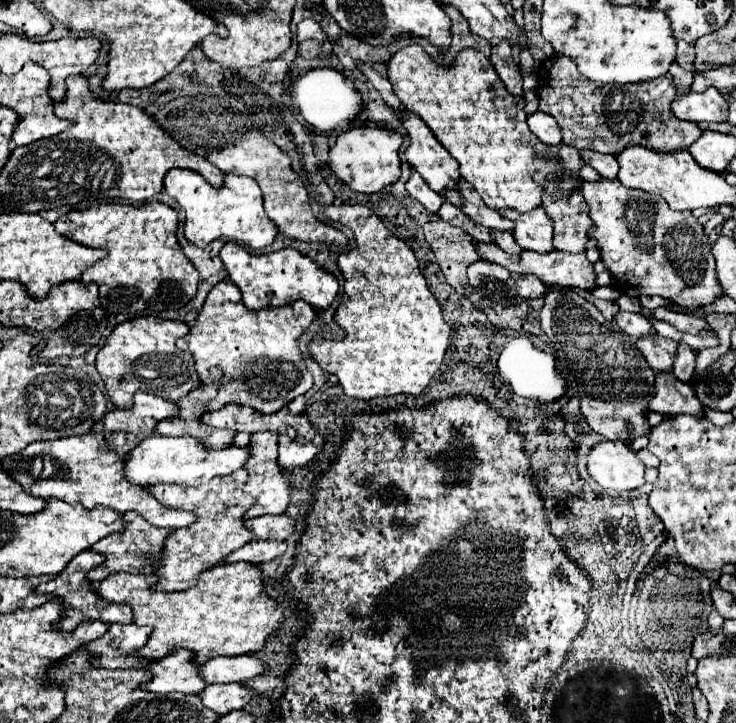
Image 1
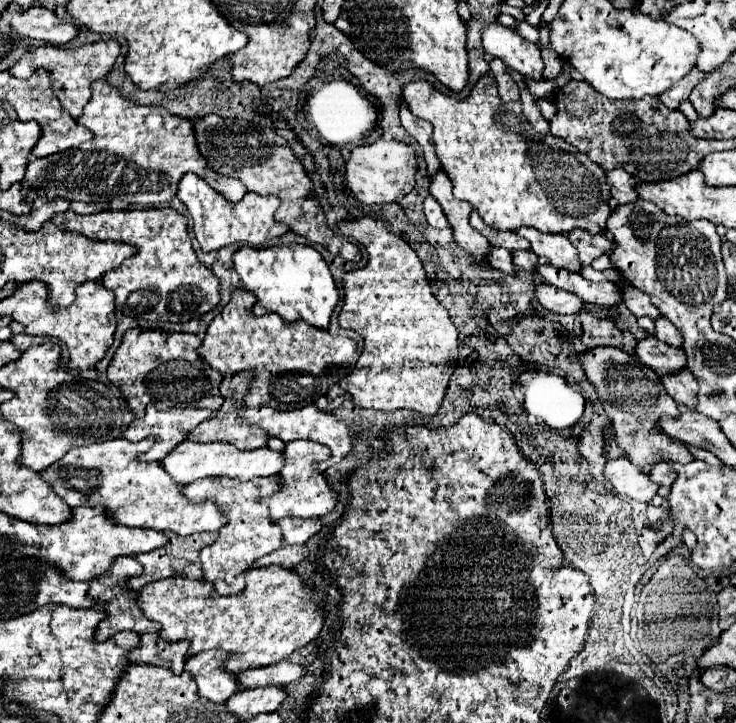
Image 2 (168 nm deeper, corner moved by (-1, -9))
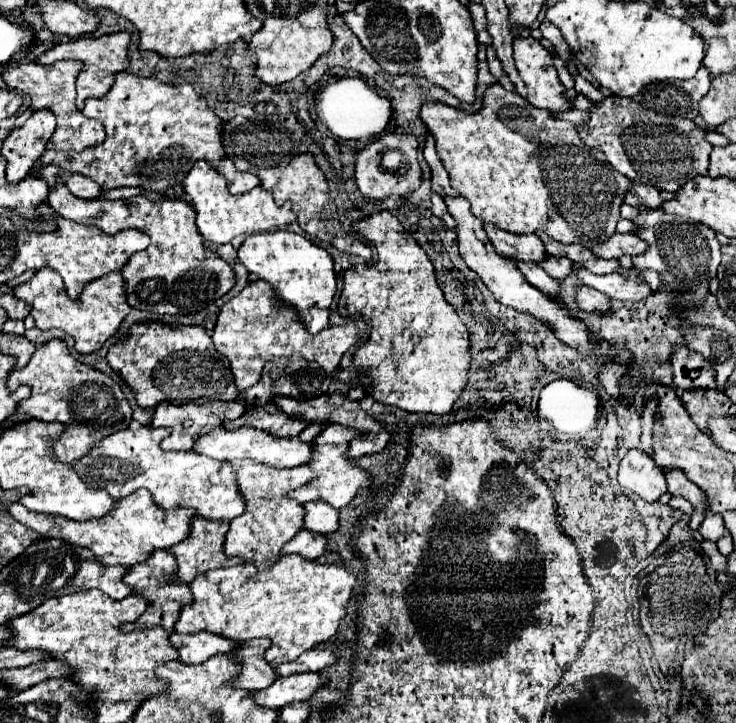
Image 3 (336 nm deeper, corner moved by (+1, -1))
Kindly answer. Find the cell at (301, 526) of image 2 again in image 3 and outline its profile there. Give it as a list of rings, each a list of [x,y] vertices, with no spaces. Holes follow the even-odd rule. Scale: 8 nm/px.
[[[307,502],[305,504],[305,528],[319,534],[331,534],[339,528],[339,512],[327,502]]]

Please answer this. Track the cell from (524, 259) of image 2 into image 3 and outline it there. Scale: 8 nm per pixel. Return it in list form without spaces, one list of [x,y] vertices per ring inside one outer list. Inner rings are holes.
[[[547,256],[545,262],[541,262],[541,268],[551,276],[551,278],[565,278],[573,272],[573,262],[569,258],[555,258],[555,256]]]

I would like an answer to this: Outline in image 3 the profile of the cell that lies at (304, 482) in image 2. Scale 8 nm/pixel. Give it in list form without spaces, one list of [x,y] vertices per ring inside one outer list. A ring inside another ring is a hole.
[[[331,424],[331,426],[325,426],[323,432],[315,438],[313,446],[317,446],[317,458],[313,458],[313,462],[309,462],[309,466],[313,468],[313,472],[317,474],[313,482],[301,486],[297,492],[291,494],[293,500],[305,504],[305,502],[315,502],[315,500],[321,500],[321,502],[329,502],[333,508],[343,508],[347,506],[359,490],[371,490],[373,488],[373,480],[371,480],[371,474],[363,468],[359,468],[355,464],[355,460],[347,454],[349,452],[349,444],[353,438],[361,436],[357,430],[353,428],[347,428],[343,424]]]

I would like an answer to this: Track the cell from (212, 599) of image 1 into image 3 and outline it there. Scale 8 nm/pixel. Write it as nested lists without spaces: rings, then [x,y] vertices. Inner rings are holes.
[[[299,554],[283,556],[267,572],[267,580],[249,580],[255,574],[255,564],[241,564],[199,574],[193,584],[189,584],[195,602],[193,606],[185,606],[181,610],[175,632],[197,634],[207,630],[239,642],[251,638],[271,638],[273,646],[267,650],[267,662],[291,662],[337,632],[347,614],[345,606],[357,580],[357,576],[343,566],[317,564]]]

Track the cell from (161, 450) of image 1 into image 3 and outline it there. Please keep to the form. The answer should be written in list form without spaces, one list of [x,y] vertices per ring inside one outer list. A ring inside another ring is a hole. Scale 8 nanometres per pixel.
[[[217,428],[211,434],[201,436],[195,442],[193,452],[205,454],[215,460],[235,460],[235,458],[253,458],[259,462],[265,462],[273,468],[293,468],[301,464],[309,464],[313,460],[313,444],[311,442],[301,442],[299,438],[275,438],[265,430],[255,430],[255,428],[239,428],[239,430],[227,430],[227,428]]]

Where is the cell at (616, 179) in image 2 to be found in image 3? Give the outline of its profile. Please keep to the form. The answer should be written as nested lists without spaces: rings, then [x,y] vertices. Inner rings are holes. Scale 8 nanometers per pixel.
[[[633,184],[633,190],[629,190],[629,194],[625,196],[625,202],[629,206],[645,206],[645,208],[661,208],[663,202],[671,200],[673,194],[665,192],[665,190],[657,190],[655,186],[641,186],[641,184]]]

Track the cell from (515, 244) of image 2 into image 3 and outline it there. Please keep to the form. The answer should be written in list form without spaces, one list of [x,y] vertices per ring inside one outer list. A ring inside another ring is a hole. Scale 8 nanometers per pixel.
[[[485,224],[485,232],[501,258],[521,262],[541,262],[547,258],[543,242],[537,234],[505,234],[505,230],[497,230],[497,226],[489,224]]]

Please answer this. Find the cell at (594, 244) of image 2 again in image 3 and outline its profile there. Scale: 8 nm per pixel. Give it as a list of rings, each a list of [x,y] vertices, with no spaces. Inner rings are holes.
[[[613,234],[609,242],[599,242],[591,248],[599,258],[621,258],[623,254],[637,256],[647,250],[647,242],[635,234]]]

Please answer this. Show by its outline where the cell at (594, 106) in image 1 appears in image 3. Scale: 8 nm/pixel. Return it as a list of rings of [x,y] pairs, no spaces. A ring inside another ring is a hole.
[[[607,96],[597,104],[597,108],[589,110],[589,114],[589,124],[579,126],[581,140],[591,148],[601,150],[609,164],[633,182],[677,192],[691,178],[707,176],[713,146],[705,140],[705,130],[695,126],[689,118],[663,116],[645,110],[631,98],[617,96]]]

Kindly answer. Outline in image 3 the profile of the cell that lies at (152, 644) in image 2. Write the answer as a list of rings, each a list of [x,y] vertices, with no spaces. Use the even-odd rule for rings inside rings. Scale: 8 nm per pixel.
[[[213,632],[201,634],[171,634],[171,644],[179,652],[179,660],[185,664],[201,664],[215,654],[229,654],[241,646],[241,642],[217,636]]]

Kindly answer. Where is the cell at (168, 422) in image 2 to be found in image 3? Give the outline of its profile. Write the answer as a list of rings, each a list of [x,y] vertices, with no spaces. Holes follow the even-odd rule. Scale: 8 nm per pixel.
[[[243,400],[233,402],[207,402],[207,404],[183,404],[183,406],[171,406],[171,404],[159,404],[157,412],[153,416],[151,426],[169,426],[173,428],[171,436],[163,440],[165,450],[191,450],[197,436],[209,434],[213,428],[219,428],[225,420],[235,420],[247,410],[247,404]]]

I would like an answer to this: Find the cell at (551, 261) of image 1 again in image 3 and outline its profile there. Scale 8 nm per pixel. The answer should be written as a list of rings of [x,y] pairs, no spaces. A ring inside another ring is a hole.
[[[577,270],[579,282],[585,286],[591,286],[595,290],[601,290],[603,294],[609,294],[613,300],[643,300],[655,294],[647,282],[643,280],[629,280],[619,272],[607,274],[607,276],[597,276],[589,270]]]

